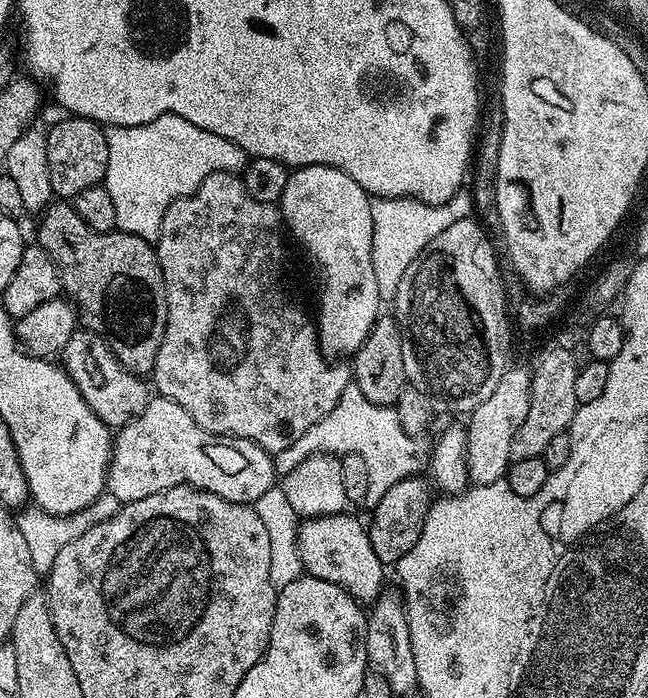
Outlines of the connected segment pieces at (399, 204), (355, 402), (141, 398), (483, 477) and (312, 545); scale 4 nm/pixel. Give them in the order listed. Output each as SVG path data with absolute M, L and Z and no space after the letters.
M461 190L453 194L445 204L427 204L421 200L412 200L409 196L381 196L372 200L370 218L372 219L372 261L374 278L378 285L378 298L382 302L395 301L398 294L398 282L406 274L406 269L422 250L446 226L454 222L467 220L473 215L471 191Z
M355 382L348 384L346 390L342 390L342 398L338 398L338 406L322 418L298 442L286 446L286 450L275 453L274 463L276 465L277 477L284 477L292 470L296 464L302 462L308 456L316 453L331 453L337 457L346 454L358 454L366 462L366 470L370 474L368 489L364 495L363 503L368 506L376 505L394 486L403 480L411 480L417 475L422 462L418 453L416 453L417 441L410 434L402 430L402 422L398 422L398 414L395 407L378 406L358 390Z
M83 335L72 336L66 342L62 351L62 358L64 358L62 367L74 382L74 386L78 386L82 398L86 398L86 406L90 406L90 410L94 410L94 414L98 414L98 418L107 424L109 429L119 430L125 424L129 424L138 414L142 414L142 410L147 406L150 399L149 381L143 375L127 372L122 366L122 362L118 362L118 358L114 358L114 354L109 348L101 347L99 349L99 364L92 357L92 348L88 345L89 337Z
M510 366L498 378L494 390L467 417L464 441L466 442L465 466L469 481L473 485L489 484L505 479L508 466L512 463L510 442L514 442L514 434L518 434L518 426L522 426L526 418L526 410L530 408L531 371L526 367Z
M336 513L299 521L296 549L300 555L300 566L307 575L342 586L342 590L346 590L358 602L371 602L377 599L383 587L381 584L386 566L378 554L374 554L374 546L370 546L367 527L350 515Z

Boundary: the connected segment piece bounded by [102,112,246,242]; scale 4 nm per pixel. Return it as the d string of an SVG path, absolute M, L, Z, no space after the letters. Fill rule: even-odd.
M166 114L146 122L142 126L107 129L108 134L108 165L104 175L103 187L114 198L114 214L116 228L129 232L138 238L154 242L160 233L162 218L166 210L181 196L189 196L197 192L206 178L215 172L239 173L246 163L246 153L234 142L226 138L218 138L218 134L210 134L210 130L202 130L202 126L194 126L186 118Z

